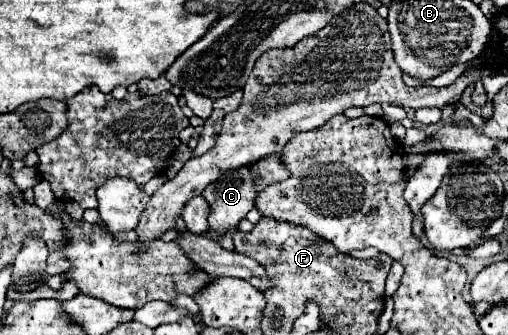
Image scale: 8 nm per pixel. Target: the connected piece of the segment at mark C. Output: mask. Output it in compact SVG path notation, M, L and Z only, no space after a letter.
M246 166L222 174L204 192L204 200L210 204L208 232L222 236L238 226L238 222L254 208L256 190L252 186L252 174Z

